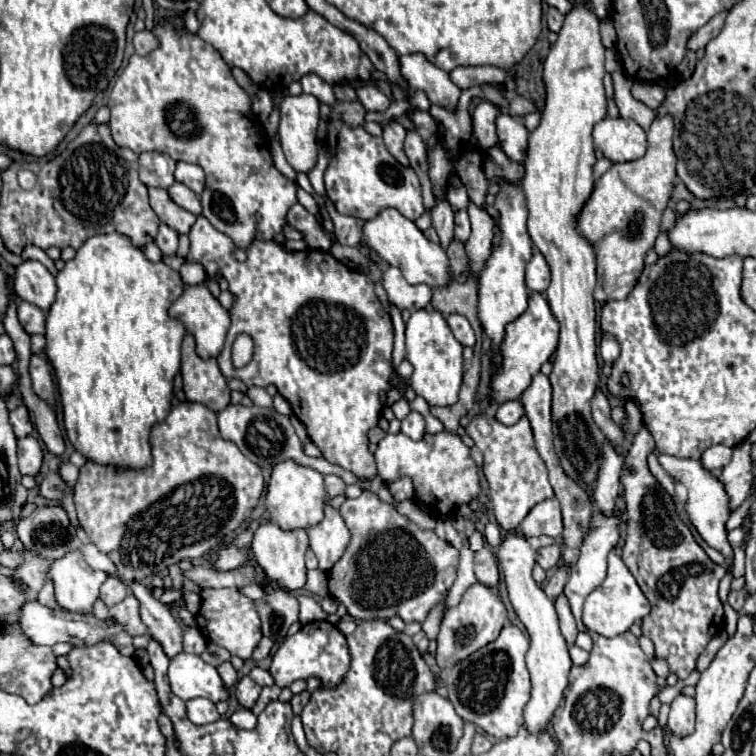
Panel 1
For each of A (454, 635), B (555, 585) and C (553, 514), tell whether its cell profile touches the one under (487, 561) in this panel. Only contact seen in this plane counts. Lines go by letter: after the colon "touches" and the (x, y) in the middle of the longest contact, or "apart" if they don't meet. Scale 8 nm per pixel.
A: touches (486, 585)
B: apart
C: apart

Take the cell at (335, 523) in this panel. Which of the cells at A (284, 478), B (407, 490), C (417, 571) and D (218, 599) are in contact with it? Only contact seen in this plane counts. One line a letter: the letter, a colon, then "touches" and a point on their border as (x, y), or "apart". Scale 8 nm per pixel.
A: touches (322, 514)
B: apart
C: touches (347, 543)
D: apart

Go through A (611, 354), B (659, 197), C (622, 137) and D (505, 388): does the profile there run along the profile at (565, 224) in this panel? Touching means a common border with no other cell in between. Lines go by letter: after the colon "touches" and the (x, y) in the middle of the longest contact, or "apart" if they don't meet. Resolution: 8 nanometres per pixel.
A: touches (597, 355)
B: touches (590, 243)
C: touches (592, 132)
D: touches (556, 319)

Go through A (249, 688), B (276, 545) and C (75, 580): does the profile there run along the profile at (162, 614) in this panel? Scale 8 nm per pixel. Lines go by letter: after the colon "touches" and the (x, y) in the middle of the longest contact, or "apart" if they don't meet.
A: apart
B: apart
C: apart

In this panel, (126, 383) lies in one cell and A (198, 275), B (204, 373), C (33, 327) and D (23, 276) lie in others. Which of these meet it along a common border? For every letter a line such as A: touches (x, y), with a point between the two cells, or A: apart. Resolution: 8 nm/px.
A: touches (181, 278)
B: touches (180, 352)
C: touches (45, 323)
D: touches (55, 295)

